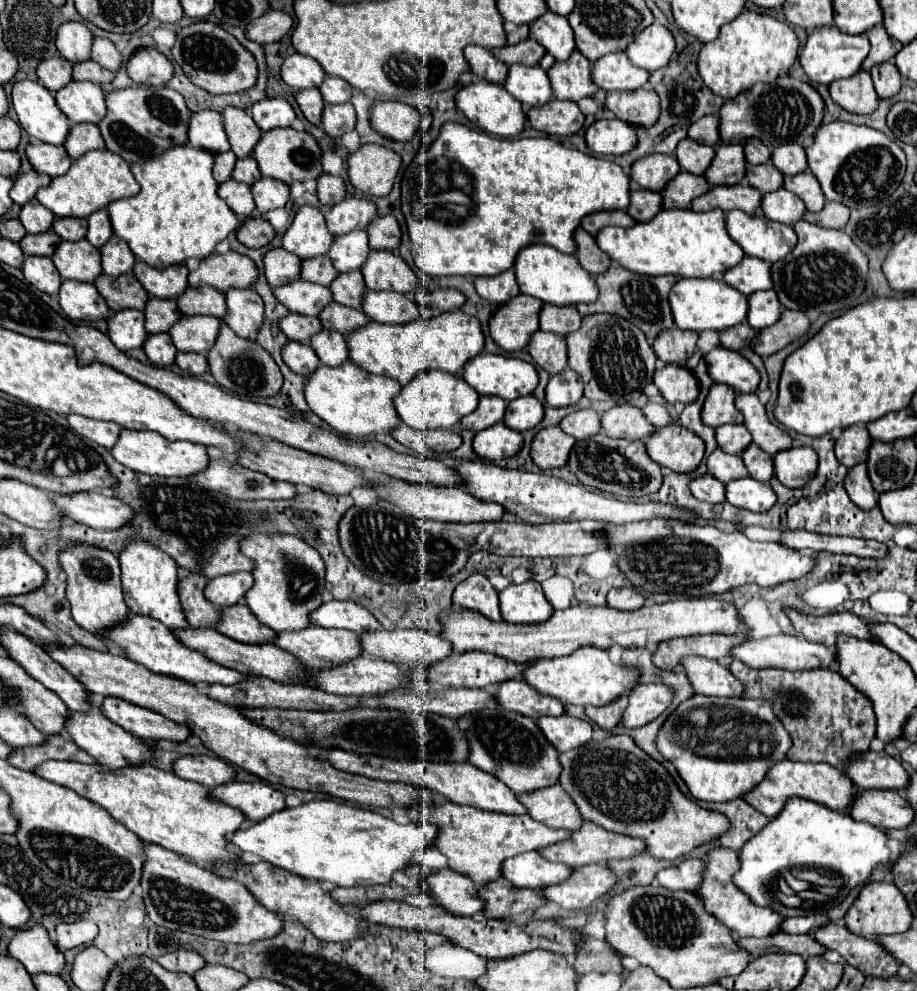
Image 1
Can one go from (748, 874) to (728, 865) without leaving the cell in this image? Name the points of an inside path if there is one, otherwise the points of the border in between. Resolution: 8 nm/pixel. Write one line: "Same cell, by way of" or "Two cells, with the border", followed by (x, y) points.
Two cells, with the border (738, 852), (740, 869), (734, 876), (734, 882), (739, 886), (739, 889), (742, 889), (753, 900), (753, 903), (756, 903), (759, 907), (772, 908)

